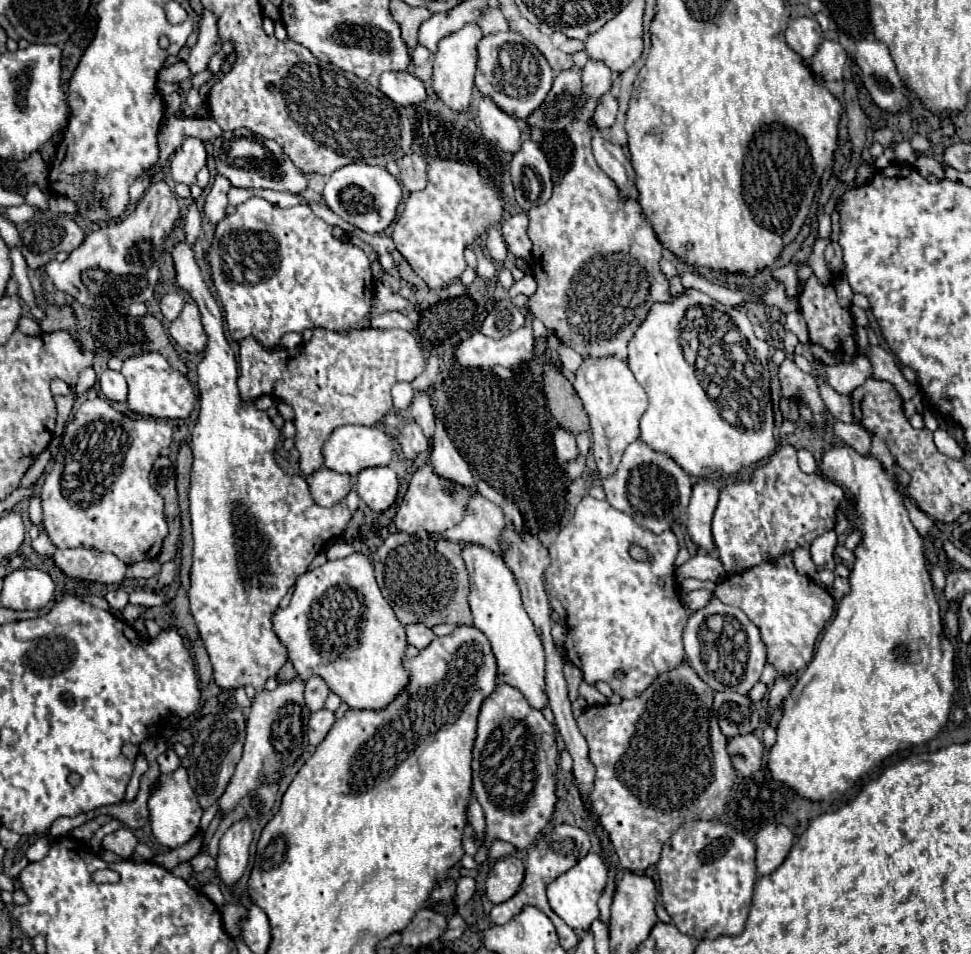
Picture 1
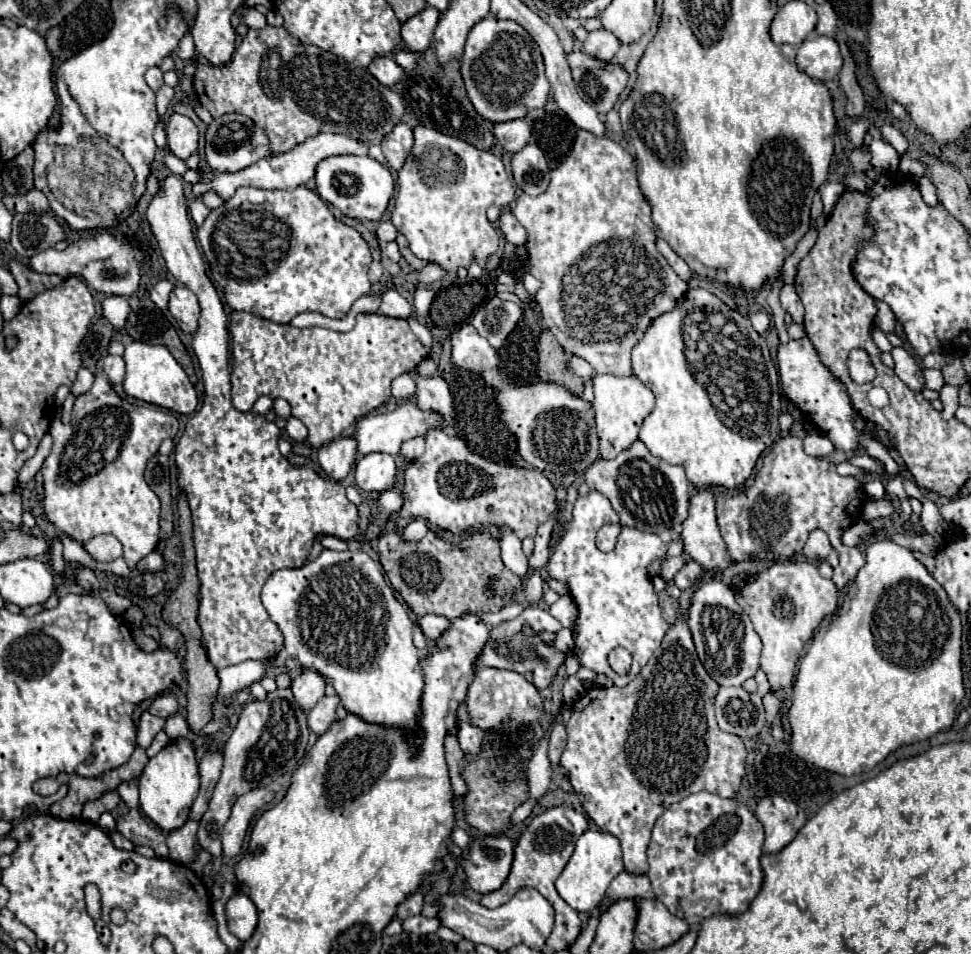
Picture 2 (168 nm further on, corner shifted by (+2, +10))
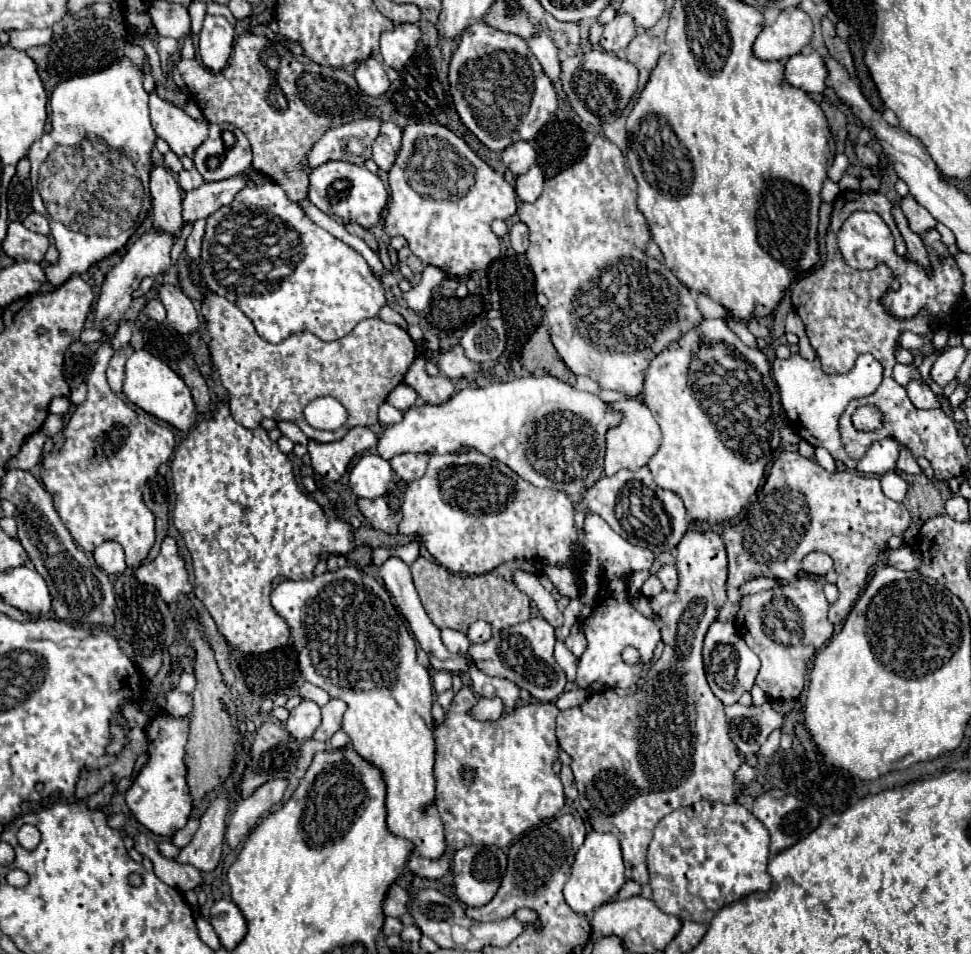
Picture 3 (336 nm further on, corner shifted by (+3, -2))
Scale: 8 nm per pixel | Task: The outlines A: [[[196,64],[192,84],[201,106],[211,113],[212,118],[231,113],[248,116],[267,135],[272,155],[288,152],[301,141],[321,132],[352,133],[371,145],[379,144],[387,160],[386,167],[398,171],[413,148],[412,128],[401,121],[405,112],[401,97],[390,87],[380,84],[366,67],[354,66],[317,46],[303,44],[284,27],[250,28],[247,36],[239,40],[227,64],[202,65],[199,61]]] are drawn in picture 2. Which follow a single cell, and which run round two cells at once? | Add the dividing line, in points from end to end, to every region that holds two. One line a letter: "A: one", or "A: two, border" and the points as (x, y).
A: two, border (402, 121), (398, 121), (380, 139), (380, 144)

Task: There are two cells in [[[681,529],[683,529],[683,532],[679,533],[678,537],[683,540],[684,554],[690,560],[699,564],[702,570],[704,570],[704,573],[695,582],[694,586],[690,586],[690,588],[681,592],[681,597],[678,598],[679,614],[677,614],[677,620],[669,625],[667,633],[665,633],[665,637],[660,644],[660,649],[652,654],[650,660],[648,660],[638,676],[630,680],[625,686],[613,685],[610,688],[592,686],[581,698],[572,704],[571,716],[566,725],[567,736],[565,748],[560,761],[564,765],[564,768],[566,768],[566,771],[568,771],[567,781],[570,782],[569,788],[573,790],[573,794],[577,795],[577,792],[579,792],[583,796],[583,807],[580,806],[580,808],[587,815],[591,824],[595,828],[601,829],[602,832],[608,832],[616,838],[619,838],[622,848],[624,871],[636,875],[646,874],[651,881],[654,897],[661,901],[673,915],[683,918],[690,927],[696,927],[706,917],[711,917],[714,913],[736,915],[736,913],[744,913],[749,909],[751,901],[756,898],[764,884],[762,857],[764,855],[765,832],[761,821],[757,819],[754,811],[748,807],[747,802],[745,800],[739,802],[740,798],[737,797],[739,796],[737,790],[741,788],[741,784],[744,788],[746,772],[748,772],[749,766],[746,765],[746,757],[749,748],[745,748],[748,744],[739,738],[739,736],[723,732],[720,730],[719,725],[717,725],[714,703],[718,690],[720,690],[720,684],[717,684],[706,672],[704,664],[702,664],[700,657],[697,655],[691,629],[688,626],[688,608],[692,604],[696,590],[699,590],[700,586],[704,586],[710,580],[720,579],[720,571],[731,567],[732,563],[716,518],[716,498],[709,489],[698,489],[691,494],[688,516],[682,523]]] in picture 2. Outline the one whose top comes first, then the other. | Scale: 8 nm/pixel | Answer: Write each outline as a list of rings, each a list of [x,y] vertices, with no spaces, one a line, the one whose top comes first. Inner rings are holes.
[[[698,489],[691,494],[687,519],[682,523],[678,537],[683,541],[684,554],[699,564],[704,573],[694,586],[681,592],[677,620],[669,625],[667,633],[641,673],[625,686],[592,686],[572,704],[572,712],[566,725],[565,748],[560,761],[568,771],[569,788],[573,794],[583,796],[583,813],[591,824],[602,832],[619,838],[622,848],[624,871],[629,874],[646,874],[648,871],[647,847],[651,840],[653,825],[657,817],[671,804],[683,800],[690,794],[707,790],[724,798],[737,798],[737,790],[744,788],[747,742],[739,736],[720,730],[714,712],[715,697],[720,684],[706,672],[697,655],[691,629],[688,626],[688,608],[700,586],[710,580],[720,579],[720,571],[731,567],[731,559],[716,518],[716,498],[709,489]]]
[[[702,790],[671,804],[657,817],[647,847],[648,871],[654,897],[673,915],[683,918],[690,927],[696,927],[714,913],[744,913],[764,884],[762,857],[765,832],[761,821],[747,802],[737,798],[724,798]]]

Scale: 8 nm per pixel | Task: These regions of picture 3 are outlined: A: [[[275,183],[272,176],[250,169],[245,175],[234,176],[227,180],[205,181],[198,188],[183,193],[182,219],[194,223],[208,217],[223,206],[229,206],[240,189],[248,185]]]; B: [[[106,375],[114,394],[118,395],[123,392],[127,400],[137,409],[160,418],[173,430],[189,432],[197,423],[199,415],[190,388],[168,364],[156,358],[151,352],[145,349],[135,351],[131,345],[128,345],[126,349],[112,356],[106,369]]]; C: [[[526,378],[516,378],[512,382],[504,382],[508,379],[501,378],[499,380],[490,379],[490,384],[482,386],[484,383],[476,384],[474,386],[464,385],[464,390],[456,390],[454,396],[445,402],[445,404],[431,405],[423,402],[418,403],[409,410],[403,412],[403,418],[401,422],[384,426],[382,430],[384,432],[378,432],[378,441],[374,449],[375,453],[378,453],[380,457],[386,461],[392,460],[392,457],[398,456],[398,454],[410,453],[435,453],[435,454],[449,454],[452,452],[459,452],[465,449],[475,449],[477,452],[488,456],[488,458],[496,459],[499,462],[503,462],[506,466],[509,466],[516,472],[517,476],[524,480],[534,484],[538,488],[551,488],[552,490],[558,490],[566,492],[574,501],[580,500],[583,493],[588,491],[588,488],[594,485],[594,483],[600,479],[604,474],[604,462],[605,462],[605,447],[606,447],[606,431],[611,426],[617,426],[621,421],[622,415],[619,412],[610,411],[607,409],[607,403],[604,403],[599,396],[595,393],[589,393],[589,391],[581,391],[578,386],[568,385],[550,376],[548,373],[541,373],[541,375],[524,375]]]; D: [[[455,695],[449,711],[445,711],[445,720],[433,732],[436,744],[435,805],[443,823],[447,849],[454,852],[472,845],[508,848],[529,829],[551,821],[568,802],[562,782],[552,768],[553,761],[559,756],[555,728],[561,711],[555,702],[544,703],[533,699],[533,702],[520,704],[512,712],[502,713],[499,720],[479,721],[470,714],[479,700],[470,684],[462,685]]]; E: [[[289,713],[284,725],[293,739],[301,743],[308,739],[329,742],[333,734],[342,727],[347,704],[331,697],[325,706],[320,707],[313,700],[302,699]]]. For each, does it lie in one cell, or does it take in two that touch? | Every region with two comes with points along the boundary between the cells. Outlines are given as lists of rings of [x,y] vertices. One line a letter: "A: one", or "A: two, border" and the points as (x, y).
A: one
B: two, border (135, 351), (124, 363), (123, 391)
C: one
D: one
E: two, border (321, 707), (320, 723), (315, 728), (311, 738)

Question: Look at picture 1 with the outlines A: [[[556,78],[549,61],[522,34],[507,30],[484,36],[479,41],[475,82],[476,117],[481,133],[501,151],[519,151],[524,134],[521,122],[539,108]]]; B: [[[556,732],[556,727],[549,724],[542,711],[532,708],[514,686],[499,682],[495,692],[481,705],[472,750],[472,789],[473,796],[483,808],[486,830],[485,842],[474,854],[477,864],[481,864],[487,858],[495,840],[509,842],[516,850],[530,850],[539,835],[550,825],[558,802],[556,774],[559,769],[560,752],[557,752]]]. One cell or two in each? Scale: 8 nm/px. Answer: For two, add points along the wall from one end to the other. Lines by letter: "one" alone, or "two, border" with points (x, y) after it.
A: two, border (477, 93), (480, 92), (488, 95), (502, 109), (520, 122)
B: one

